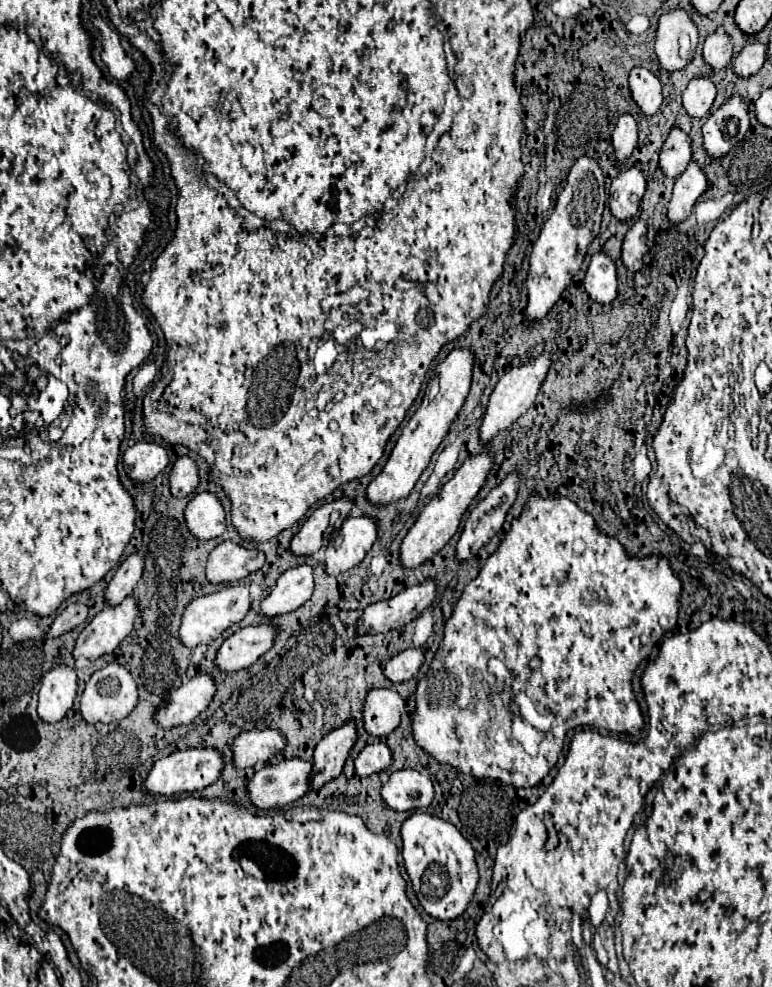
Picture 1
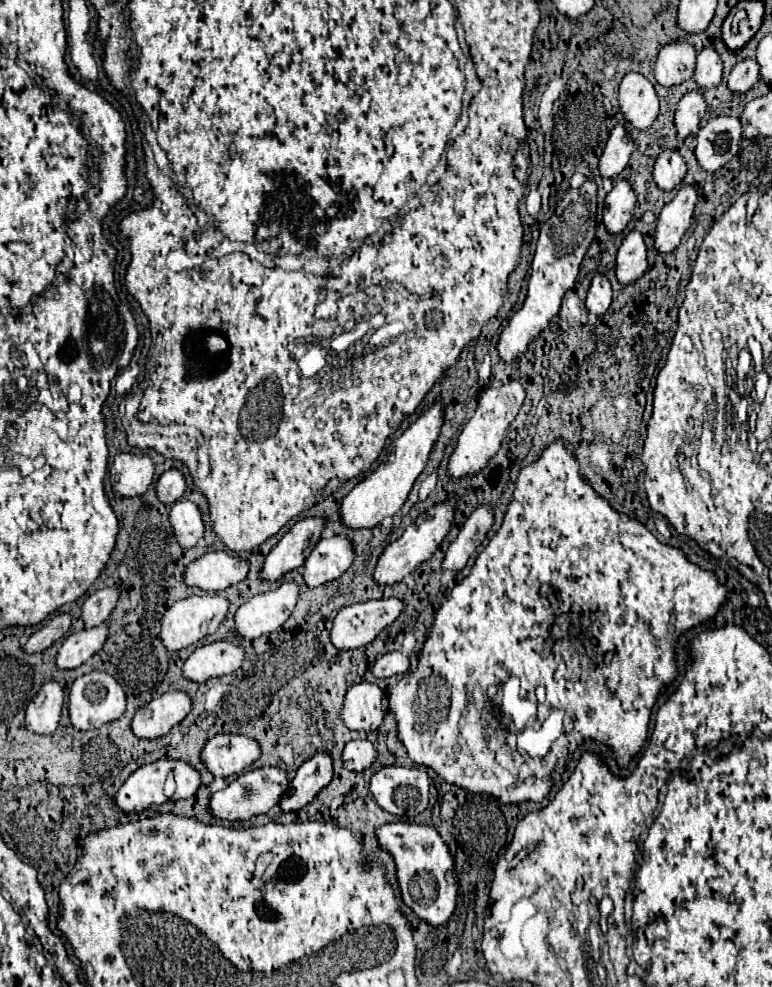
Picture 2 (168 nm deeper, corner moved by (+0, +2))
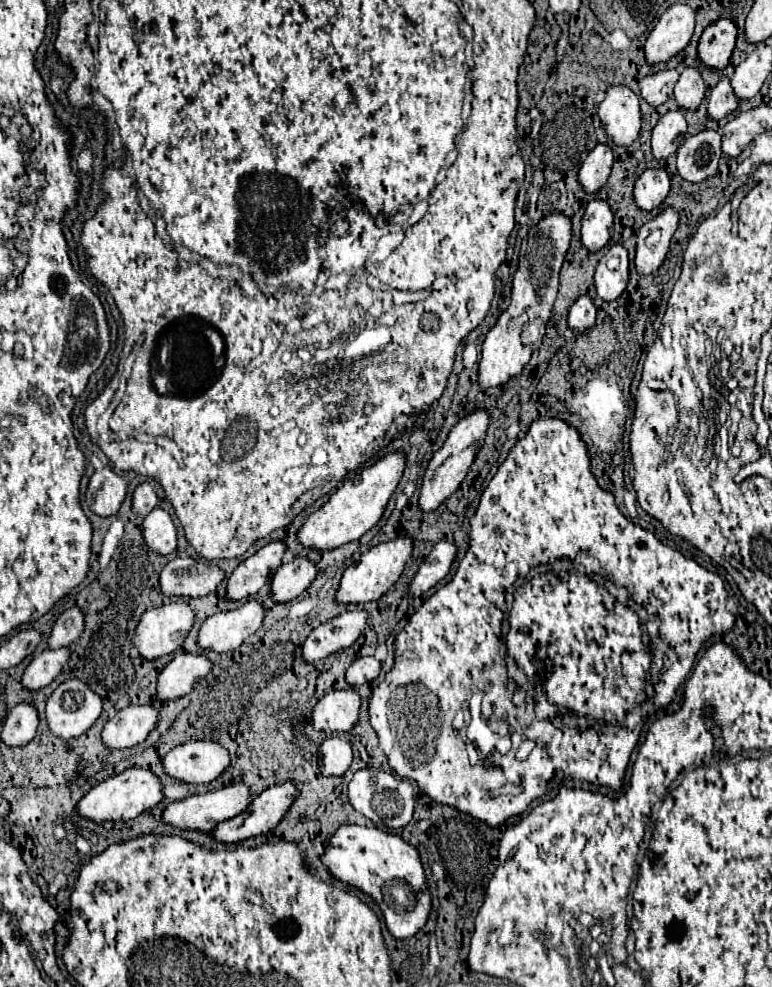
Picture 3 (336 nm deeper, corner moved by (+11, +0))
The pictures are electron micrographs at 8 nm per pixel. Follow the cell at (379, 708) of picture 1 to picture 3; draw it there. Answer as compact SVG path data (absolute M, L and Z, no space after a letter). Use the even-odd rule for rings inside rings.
M335 690L323 696L313 708L313 726L323 732L351 732L359 722L361 696L349 690Z

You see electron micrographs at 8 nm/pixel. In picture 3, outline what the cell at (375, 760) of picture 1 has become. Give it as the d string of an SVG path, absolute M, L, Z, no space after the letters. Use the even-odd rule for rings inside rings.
M339 736L327 738L321 744L319 752L321 752L321 772L325 776L343 776L353 762L351 744Z

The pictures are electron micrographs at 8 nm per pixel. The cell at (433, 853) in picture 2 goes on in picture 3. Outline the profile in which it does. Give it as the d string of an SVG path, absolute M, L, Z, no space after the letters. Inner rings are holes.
M341 826L329 838L321 860L337 880L359 888L379 904L385 924L395 938L413 936L429 920L431 892L419 850L399 834L385 832L377 826Z

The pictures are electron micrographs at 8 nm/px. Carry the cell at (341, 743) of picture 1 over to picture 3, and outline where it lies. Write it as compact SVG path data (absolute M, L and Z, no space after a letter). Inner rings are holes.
M293 780L275 784L261 792L259 796L255 796L249 808L241 812L241 816L235 816L233 820L219 824L213 830L213 836L225 844L237 844L245 838L273 830L297 796L299 790Z

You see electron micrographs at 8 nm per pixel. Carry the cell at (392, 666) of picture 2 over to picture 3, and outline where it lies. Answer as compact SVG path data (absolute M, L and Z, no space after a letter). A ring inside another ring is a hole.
M367 656L367 658L359 658L355 660L349 668L347 668L347 682L351 686L361 686L361 684L367 684L367 682L373 682L381 672L381 662L373 656Z

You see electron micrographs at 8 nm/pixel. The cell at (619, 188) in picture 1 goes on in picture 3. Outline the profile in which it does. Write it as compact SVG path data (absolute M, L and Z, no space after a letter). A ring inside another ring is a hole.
M593 198L583 214L581 220L581 242L585 248L591 252L601 250L607 246L611 238L611 228L613 228L613 212L607 200L597 200Z

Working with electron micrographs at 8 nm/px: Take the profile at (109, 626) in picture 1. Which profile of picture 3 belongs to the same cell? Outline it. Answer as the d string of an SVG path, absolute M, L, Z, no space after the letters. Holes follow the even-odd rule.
M45 648L39 656L33 658L33 662L27 666L23 674L23 684L31 690L45 688L49 682L53 682L61 668L67 664L71 658L73 650L71 648Z

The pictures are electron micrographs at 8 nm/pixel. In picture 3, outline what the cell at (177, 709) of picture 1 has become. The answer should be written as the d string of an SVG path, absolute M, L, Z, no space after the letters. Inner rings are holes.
M155 704L127 706L119 710L103 728L103 742L109 748L131 748L141 744L159 724L159 708Z

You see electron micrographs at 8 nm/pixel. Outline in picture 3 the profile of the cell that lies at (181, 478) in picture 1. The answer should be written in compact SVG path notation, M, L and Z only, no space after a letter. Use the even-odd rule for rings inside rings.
M149 482L139 484L137 490L133 492L133 508L135 508L135 512L147 516L157 504L159 504L159 498L157 498L153 486Z

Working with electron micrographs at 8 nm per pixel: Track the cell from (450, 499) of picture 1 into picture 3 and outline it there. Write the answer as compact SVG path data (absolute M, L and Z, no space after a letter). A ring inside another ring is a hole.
M403 534L389 542L381 542L373 548L369 548L365 554L361 554L361 558L355 564L351 564L343 572L343 578L341 578L341 584L337 590L337 602L365 604L371 600L379 600L399 580L399 576L411 556L413 556L413 536L411 534Z

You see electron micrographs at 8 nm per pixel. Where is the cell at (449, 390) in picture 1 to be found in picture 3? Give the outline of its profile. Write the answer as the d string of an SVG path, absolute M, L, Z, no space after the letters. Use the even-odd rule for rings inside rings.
M389 452L381 460L377 460L371 468L365 468L357 480L347 480L327 504L323 504L317 512L313 512L307 522L301 526L297 540L305 546L317 550L333 550L343 544L359 540L365 532L369 532L383 516L391 496L397 490L397 484L407 468L407 458L403 452Z

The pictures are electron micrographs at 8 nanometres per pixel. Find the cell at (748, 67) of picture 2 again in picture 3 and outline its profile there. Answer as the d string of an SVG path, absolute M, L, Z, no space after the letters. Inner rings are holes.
M721 78L719 84L715 86L715 90L711 90L709 104L707 104L707 114L713 120L719 120L719 118L727 116L729 112L737 110L737 106L739 106L739 98L733 92L731 80L729 78Z

